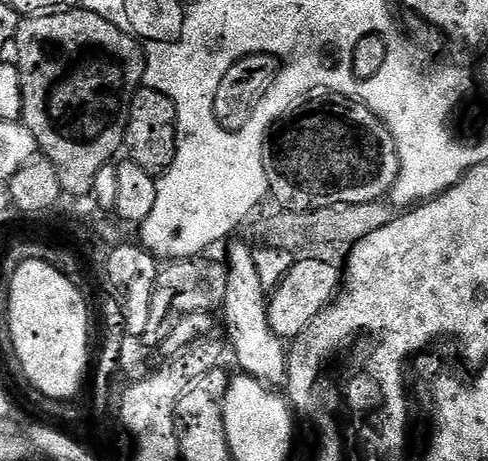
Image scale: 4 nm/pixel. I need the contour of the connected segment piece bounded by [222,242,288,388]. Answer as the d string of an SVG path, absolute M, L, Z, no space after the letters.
M244 242L234 243L228 250L227 292L222 315L226 320L230 340L241 367L247 376L252 376L269 387L278 388L287 383L286 346L280 337L273 334L268 318L268 292L258 276L255 251Z

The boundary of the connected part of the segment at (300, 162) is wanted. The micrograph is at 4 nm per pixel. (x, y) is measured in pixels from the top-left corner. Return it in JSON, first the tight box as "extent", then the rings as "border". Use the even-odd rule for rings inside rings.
{"extent":[264,99,400,212],"border":[[[316,99],[308,102],[313,104],[293,111],[287,119],[277,123],[268,137],[264,165],[271,199],[276,199],[281,209],[309,212],[315,208],[338,206],[338,202],[370,202],[387,197],[400,173],[398,150],[388,127],[359,100]]]}

